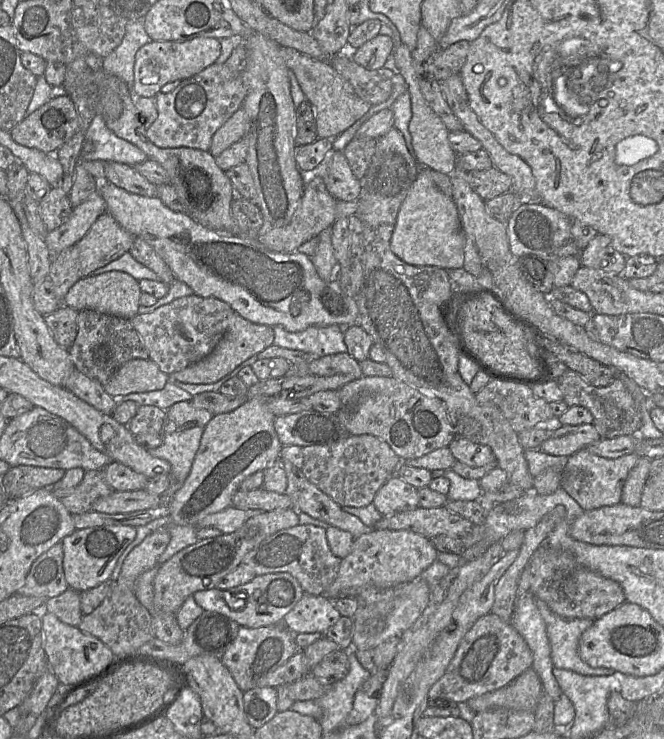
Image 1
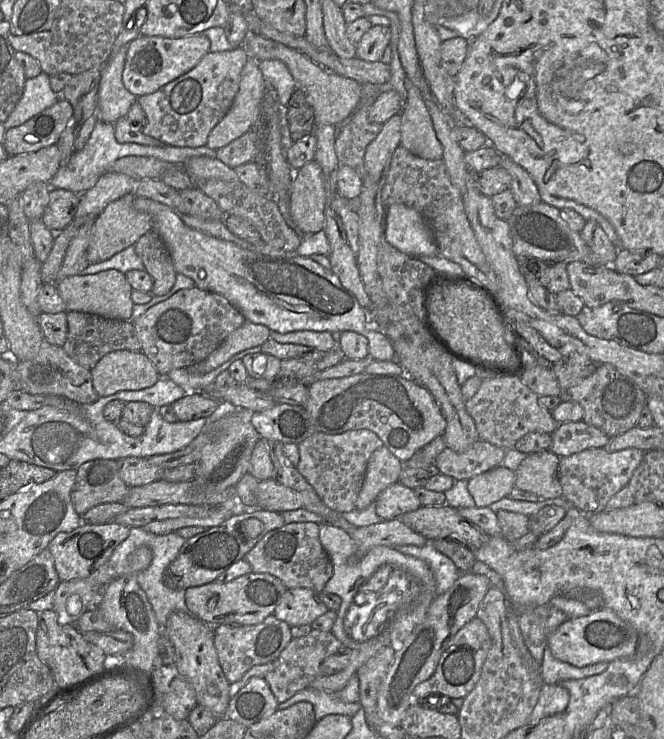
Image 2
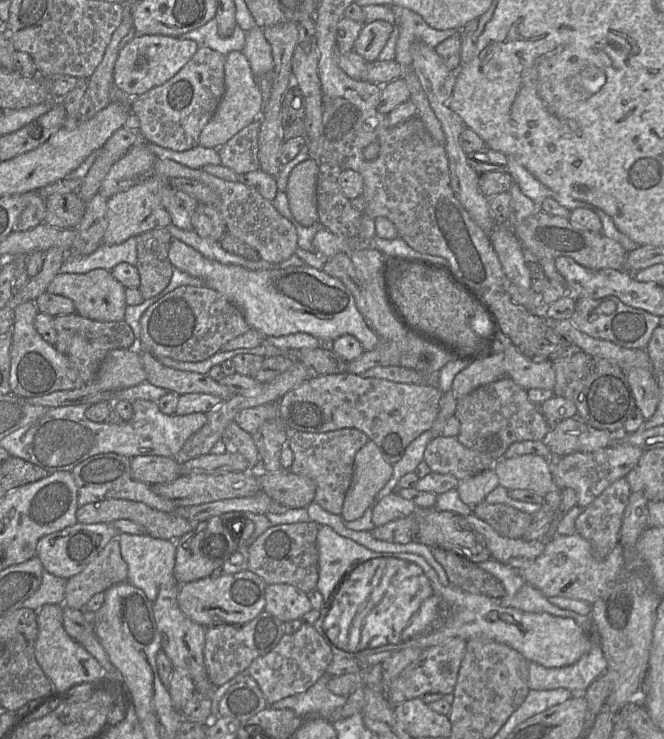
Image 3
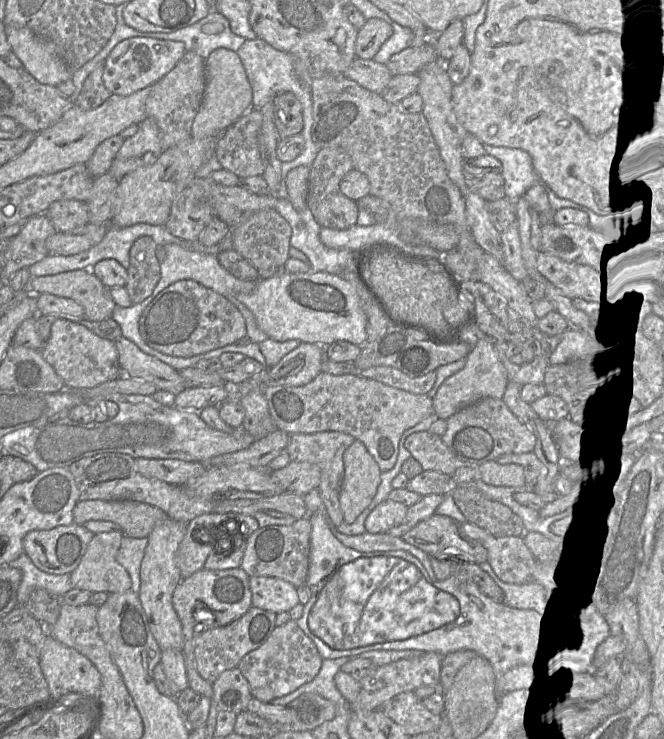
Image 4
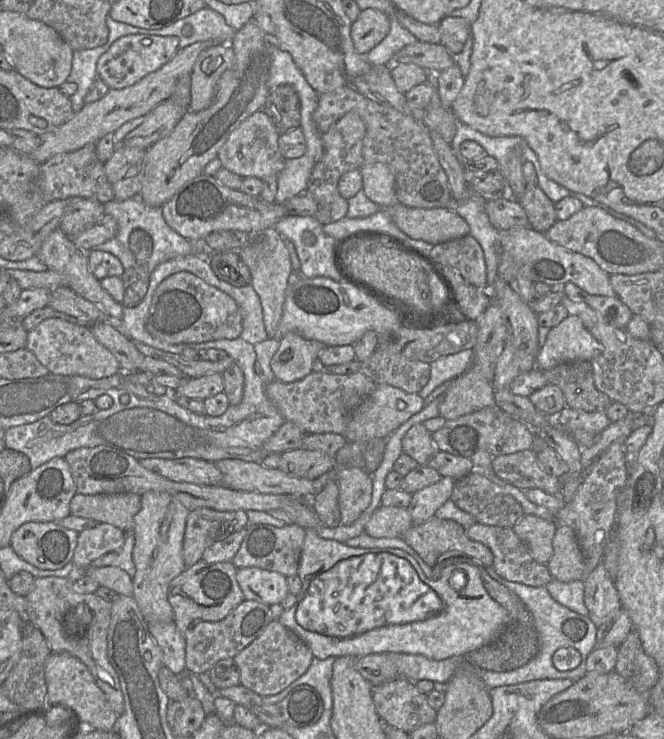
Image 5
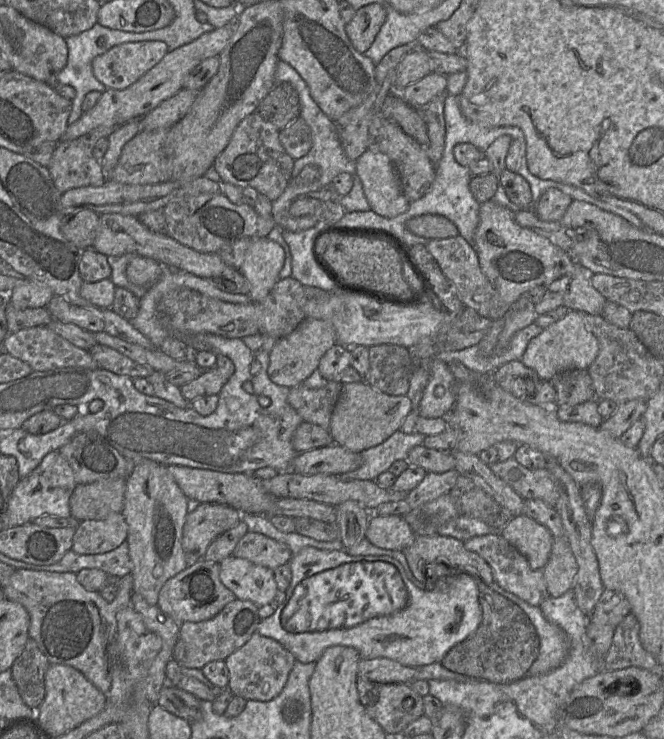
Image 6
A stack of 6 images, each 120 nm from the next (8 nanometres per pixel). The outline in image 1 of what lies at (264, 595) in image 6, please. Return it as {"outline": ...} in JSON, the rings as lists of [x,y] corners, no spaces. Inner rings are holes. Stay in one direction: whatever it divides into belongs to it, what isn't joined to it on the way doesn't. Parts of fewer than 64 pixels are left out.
{"outline":[[[304,594],[284,616],[282,624],[292,633],[325,633],[341,617],[334,601],[325,595]]]}

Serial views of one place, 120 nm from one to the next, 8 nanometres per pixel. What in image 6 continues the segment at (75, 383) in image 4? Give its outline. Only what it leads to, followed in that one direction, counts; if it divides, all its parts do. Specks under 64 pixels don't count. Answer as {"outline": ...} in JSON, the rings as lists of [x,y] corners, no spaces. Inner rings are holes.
{"outline":[[[37,326],[21,329],[9,333],[2,343],[3,352],[18,358],[30,365],[33,371],[47,371],[63,367],[80,367],[95,369],[97,364],[91,354],[82,348],[73,345],[47,326]]]}

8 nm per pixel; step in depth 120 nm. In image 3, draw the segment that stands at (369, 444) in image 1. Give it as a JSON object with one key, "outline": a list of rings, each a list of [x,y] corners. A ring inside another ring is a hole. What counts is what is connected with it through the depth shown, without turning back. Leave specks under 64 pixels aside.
{"outline":[[[354,428],[322,433],[290,432],[287,445],[293,452],[293,463],[289,470],[313,481],[314,501],[324,510],[341,516],[344,499],[353,479],[355,455],[369,440],[365,433]]]}

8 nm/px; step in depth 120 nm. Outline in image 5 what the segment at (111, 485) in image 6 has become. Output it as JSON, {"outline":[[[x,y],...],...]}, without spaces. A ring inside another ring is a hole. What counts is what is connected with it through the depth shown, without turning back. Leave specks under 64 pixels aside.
{"outline":[[[76,493],[71,499],[70,515],[91,519],[97,524],[109,524],[120,528],[126,533],[131,533],[134,517],[141,508],[141,497],[133,493],[119,493],[109,495],[83,495]]]}

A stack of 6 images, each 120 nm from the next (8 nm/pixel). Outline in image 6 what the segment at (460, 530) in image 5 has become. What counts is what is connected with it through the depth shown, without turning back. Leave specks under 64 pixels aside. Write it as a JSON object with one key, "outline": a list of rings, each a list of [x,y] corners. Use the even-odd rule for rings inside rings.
{"outline":[[[437,533],[430,536],[416,535],[415,540],[403,552],[414,578],[423,584],[430,582],[431,565],[444,564],[449,571],[449,565],[458,567],[461,572],[464,570],[476,580],[490,586],[494,581],[491,567],[478,554],[467,550],[464,543]]]}

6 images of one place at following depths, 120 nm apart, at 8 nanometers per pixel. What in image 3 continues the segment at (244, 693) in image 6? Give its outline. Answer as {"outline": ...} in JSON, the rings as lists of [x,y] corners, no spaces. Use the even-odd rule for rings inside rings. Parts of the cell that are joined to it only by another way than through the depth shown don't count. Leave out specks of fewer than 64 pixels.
{"outline":[[[303,623],[293,634],[284,634],[275,648],[252,661],[246,672],[261,689],[267,703],[273,703],[309,689],[324,673],[334,658],[324,638],[309,624]]]}

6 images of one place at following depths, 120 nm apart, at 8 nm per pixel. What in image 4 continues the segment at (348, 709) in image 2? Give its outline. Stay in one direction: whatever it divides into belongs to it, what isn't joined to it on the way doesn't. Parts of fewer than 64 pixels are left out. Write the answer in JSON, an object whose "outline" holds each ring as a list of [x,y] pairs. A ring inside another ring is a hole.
{"outline":[[[350,657],[323,659],[322,666],[321,666],[319,673],[312,681],[303,684],[302,686],[300,686],[298,689],[296,689],[290,694],[273,699],[269,703],[273,705],[287,705],[290,702],[292,702],[294,699],[296,699],[298,696],[304,693],[315,693],[334,703],[335,709],[336,709],[336,714],[335,714],[335,720],[336,720],[337,711],[339,713],[340,707],[342,707],[342,709],[344,709],[344,707],[347,707],[347,702],[345,701],[345,699],[343,698],[339,690],[337,689],[335,682],[334,682],[334,677],[336,673],[340,670],[341,666],[345,664],[349,659]]]}

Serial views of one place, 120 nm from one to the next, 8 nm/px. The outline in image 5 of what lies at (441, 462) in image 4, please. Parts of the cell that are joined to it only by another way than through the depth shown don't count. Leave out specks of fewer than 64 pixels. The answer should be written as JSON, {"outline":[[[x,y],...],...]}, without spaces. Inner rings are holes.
{"outline":[[[424,424],[412,426],[402,439],[403,452],[415,459],[419,465],[429,465],[433,456],[438,452],[432,433]]]}

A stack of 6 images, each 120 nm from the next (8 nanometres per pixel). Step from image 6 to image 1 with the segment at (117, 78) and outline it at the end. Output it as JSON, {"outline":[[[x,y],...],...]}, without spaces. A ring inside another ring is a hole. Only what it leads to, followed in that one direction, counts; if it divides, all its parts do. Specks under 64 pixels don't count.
{"outline":[[[194,38],[183,42],[150,41],[136,52],[133,91],[139,97],[155,97],[165,85],[181,82],[216,63],[220,52],[220,40],[216,38]]]}

